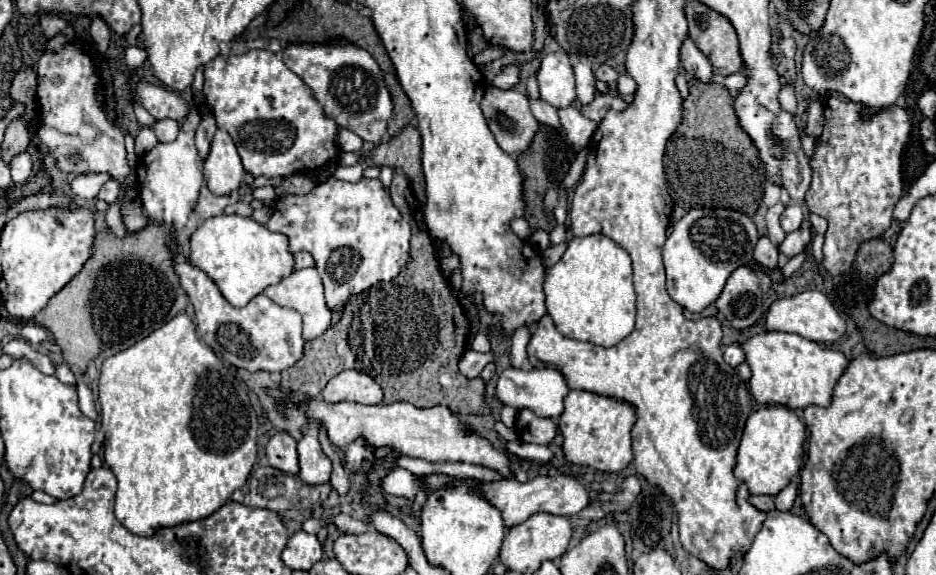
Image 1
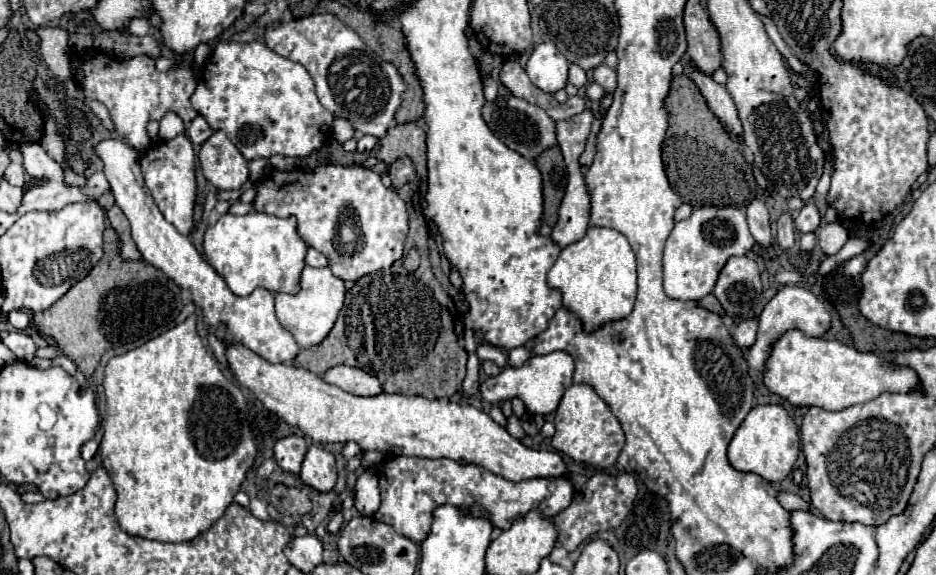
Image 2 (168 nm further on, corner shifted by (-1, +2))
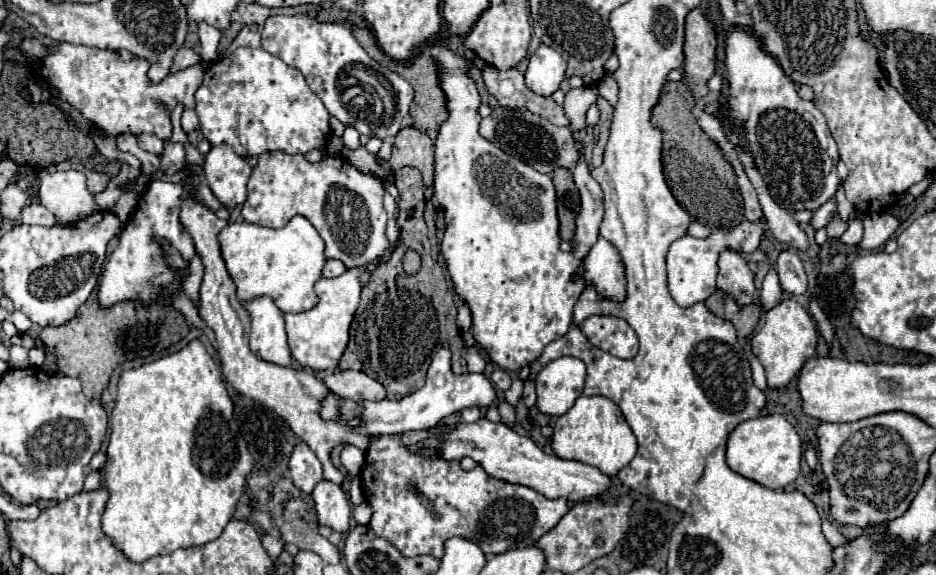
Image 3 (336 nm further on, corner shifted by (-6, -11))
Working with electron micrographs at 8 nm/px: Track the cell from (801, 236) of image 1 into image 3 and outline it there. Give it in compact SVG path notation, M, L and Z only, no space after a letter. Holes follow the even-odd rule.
M833 197L833 199L829 199L823 207L819 207L819 209L813 213L811 225L813 225L815 229L821 229L821 227L825 227L825 225L831 223L831 219L833 219L835 213L837 213L837 199Z

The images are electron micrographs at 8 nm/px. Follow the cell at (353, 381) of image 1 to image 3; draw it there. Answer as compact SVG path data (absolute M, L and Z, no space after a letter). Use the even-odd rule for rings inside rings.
M337 371L337 373L329 373L325 377L325 385L341 395L341 397L349 397L353 401L381 401L387 397L385 387L371 379L369 375L365 375L363 371Z

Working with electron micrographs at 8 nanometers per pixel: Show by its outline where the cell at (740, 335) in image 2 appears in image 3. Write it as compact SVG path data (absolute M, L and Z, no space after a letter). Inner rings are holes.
M771 269L765 279L763 279L763 287L761 287L761 293L759 293L759 301L763 305L763 309L771 309L779 303L779 297L781 297L781 285L779 285L779 277L777 277L777 271Z

